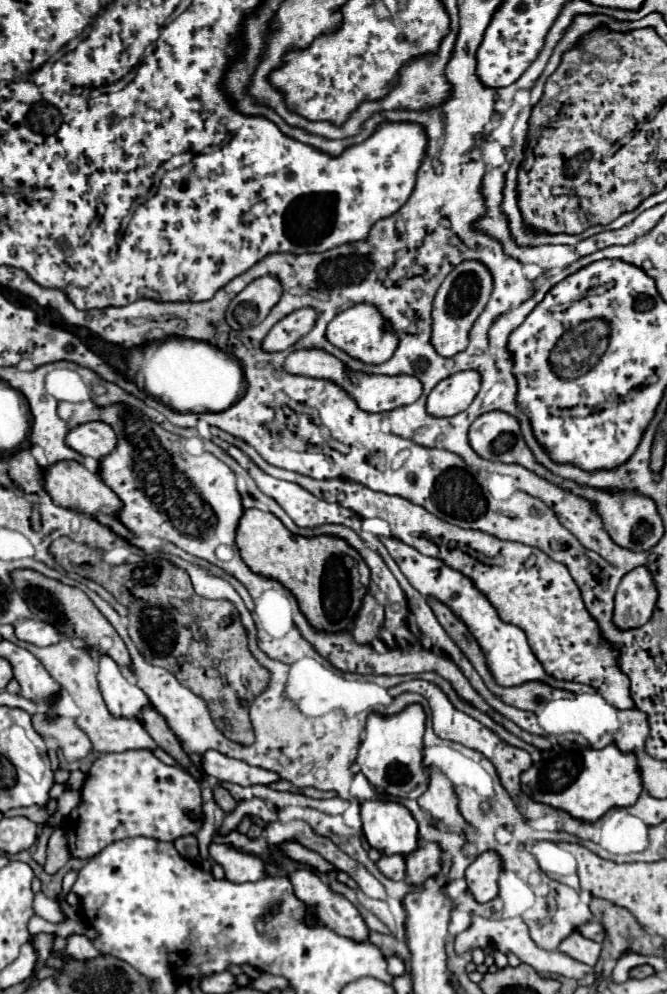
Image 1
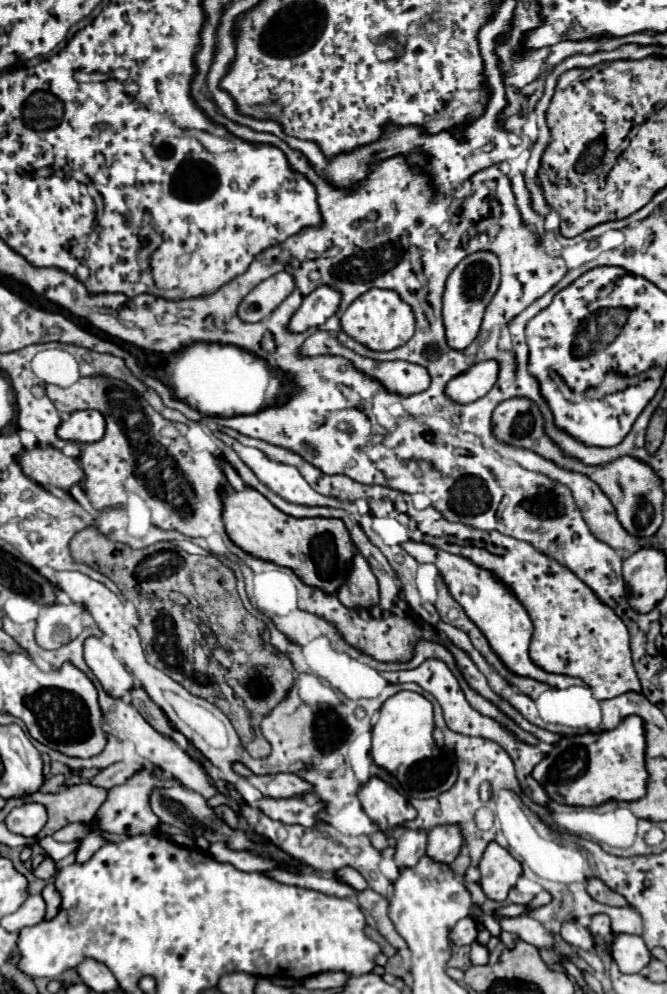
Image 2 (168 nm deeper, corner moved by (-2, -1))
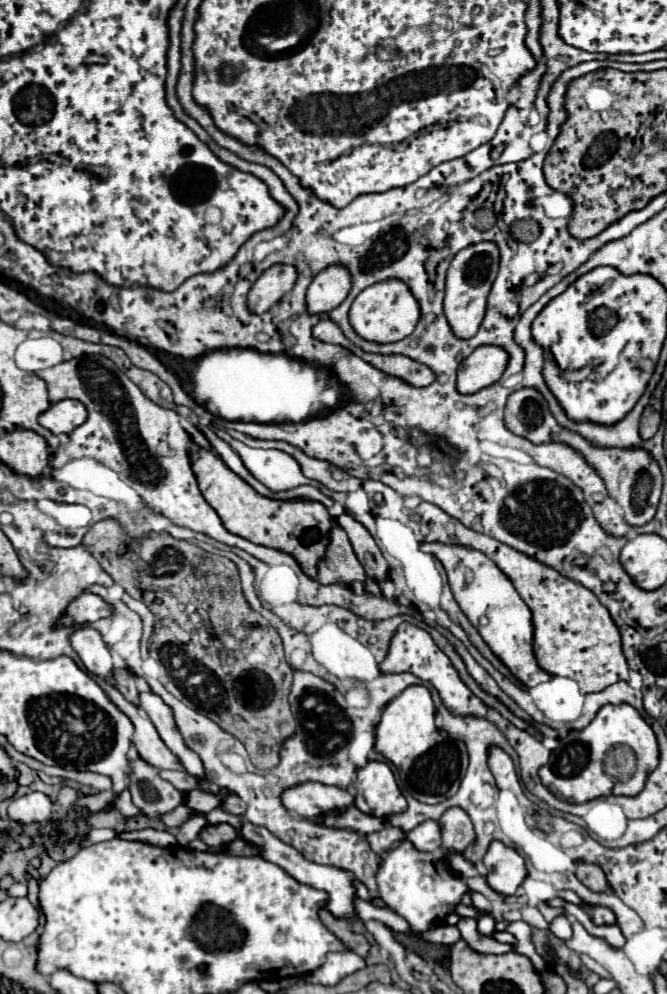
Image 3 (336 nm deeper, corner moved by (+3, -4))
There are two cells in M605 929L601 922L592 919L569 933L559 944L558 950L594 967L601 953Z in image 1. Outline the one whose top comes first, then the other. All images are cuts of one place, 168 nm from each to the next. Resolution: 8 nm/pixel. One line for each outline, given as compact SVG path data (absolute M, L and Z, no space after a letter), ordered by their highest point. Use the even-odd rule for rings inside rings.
M595 919L582 924L582 926L578 927L578 931L584 938L589 938L594 942L603 943L603 939L605 938L604 927L601 922Z
M575 929L564 938L558 947L558 950L563 952L563 954L567 954L571 958L579 960L579 962L584 962L584 964L594 967L601 953L602 943L584 938L578 929Z

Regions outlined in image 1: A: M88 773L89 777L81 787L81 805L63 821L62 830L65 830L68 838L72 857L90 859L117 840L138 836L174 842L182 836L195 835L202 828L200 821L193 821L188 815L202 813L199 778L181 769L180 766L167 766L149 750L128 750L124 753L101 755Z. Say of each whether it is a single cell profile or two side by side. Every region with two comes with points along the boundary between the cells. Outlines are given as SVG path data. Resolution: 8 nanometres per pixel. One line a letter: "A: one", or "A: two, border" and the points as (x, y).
A: one

